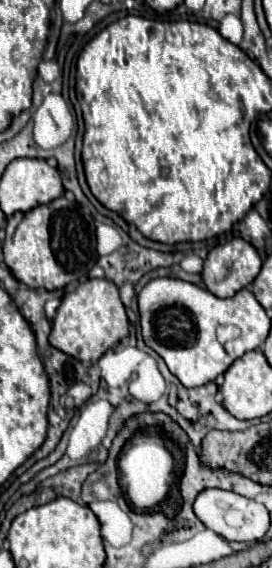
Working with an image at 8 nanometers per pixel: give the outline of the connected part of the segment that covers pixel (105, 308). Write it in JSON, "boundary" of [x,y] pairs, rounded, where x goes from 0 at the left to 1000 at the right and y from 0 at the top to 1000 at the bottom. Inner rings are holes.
{"boundary":[[[386,489],[324,491],[294,498],[279,512],[235,519],[213,551],[191,565],[184,607],[287,636],[353,639],[390,621],[390,614],[471,593],[471,579],[478,569],[463,558],[456,533],[441,530],[434,505]]]}

